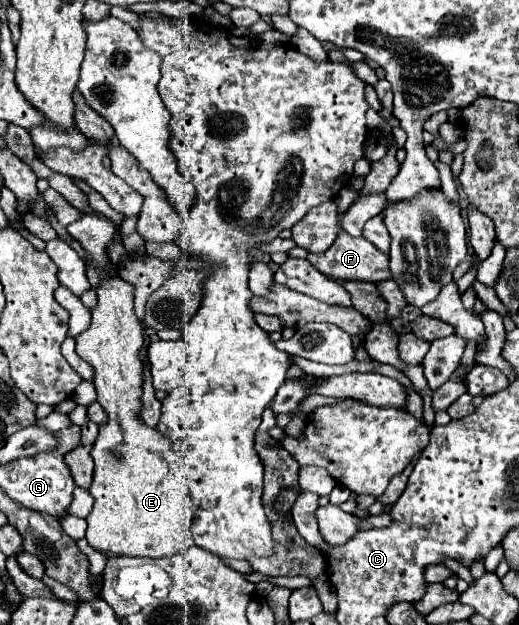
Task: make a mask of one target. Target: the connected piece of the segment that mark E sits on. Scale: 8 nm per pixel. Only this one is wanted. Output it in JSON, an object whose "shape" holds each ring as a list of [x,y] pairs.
{"shape":[[[106,270],[102,274],[102,286],[96,290],[98,292],[98,306],[92,310],[92,324],[86,332],[82,332],[78,338],[76,338],[76,354],[82,356],[88,364],[92,364],[94,368],[94,386],[96,386],[96,392],[98,392],[98,402],[102,404],[102,408],[106,410],[108,414],[108,422],[100,426],[98,430],[98,438],[90,450],[90,456],[94,460],[94,482],[90,486],[90,494],[94,498],[94,508],[92,512],[88,514],[86,522],[88,522],[88,530],[86,530],[86,540],[88,544],[94,548],[94,550],[110,550],[110,552],[116,552],[116,554],[126,554],[126,556],[144,556],[144,558],[162,558],[162,556],[170,556],[170,554],[176,554],[176,552],[182,552],[182,550],[188,550],[190,546],[194,546],[194,540],[192,540],[192,522],[194,522],[194,508],[192,508],[192,500],[190,500],[190,490],[184,482],[184,466],[182,466],[182,458],[172,450],[172,444],[166,436],[162,436],[158,430],[146,426],[142,420],[140,420],[140,410],[142,410],[142,362],[140,362],[140,346],[142,346],[142,328],[140,328],[140,322],[134,314],[134,288],[132,284],[124,282],[122,278],[114,278],[110,276],[110,272]]]}

